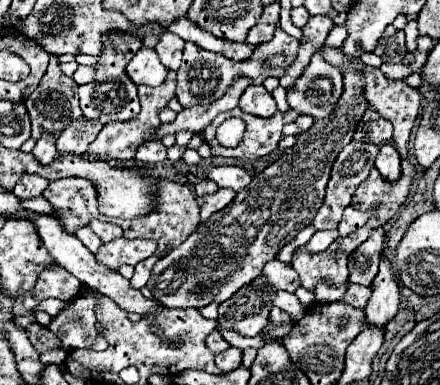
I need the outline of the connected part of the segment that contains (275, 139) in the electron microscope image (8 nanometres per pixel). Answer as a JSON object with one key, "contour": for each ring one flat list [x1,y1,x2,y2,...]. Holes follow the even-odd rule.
{"contour":[[239,107,231,109,231,111,225,111,225,113,219,113,215,117,215,121,211,121,203,135,205,135,205,141,207,145,211,147,211,153,213,155,219,155,219,157,235,157,235,159,245,159,245,161,255,161,255,159,261,159,273,151,277,151,279,147,279,141,283,139,283,125,295,121,299,117,299,113,295,113,293,109,281,113,277,111,273,117,269,119,263,119,263,117,251,117,249,113,243,113],[229,117,239,117,247,123,247,129,245,129,245,137,241,141,239,147,235,149,227,149,227,147,221,147,215,139,215,129]]}

